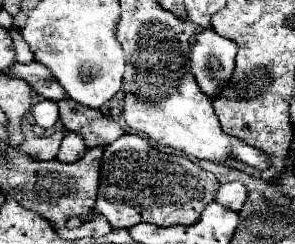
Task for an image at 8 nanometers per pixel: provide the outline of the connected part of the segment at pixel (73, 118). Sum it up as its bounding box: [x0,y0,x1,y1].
[58,99,124,147]

